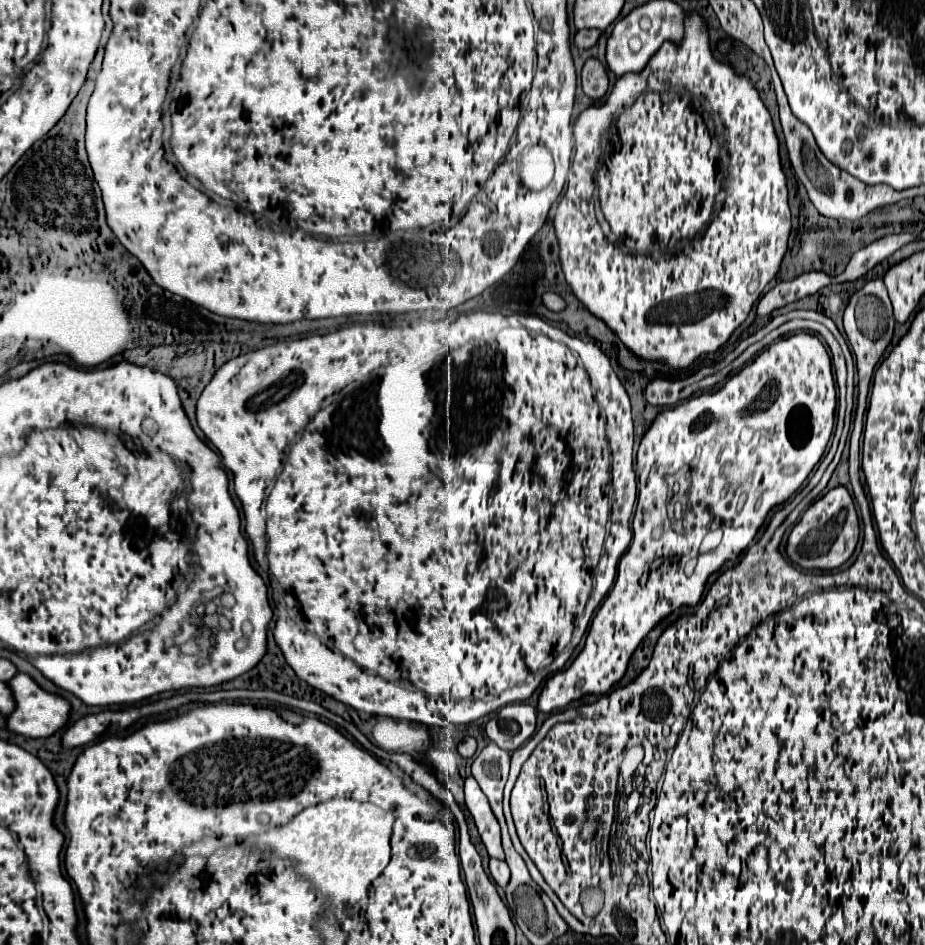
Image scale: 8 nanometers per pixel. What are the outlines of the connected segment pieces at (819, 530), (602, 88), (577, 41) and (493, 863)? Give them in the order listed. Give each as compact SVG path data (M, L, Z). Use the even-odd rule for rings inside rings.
M836 486L828 490L822 498L812 502L808 510L802 514L802 520L792 528L788 536L786 554L792 564L804 570L834 570L852 556L858 544L858 532L860 528L858 528L858 514L854 500L844 486ZM804 540L806 540L806 550L804 550Z
M588 58L582 66L582 90L586 96L590 96L592 100L598 100L606 94L608 90L608 74L606 68L596 60L596 58Z
M578 30L576 36L574 36L574 46L576 46L578 50L592 48L592 46L596 44L596 40L598 40L600 34L602 34L600 30Z
M490 858L488 868L490 868L490 874L492 874L492 878L496 880L496 884L500 884L500 886L504 888L504 886L508 884L508 880L510 880L508 864L506 864L504 860L494 860L494 858Z

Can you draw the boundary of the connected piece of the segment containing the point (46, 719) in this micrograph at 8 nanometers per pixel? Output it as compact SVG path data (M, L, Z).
M16 674L8 682L8 688L12 690L16 698L16 710L6 716L6 728L10 732L16 732L28 738L46 738L46 736L52 736L56 730L60 730L66 724L70 704L60 696L44 692L28 674Z

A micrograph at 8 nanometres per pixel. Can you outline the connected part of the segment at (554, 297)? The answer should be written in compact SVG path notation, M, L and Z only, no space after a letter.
M554 292L544 294L544 296L542 296L542 304L544 304L548 310L554 310L554 312L558 312L558 310L564 308L564 300L562 300L558 294L554 294Z

